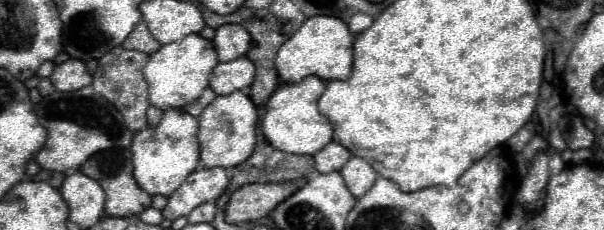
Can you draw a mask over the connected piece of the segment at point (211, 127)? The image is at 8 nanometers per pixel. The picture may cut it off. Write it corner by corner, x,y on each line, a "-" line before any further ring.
243,92
217,96
199,116
201,166
231,168
245,162
255,150
255,128
257,128
257,108
249,96
245,96

